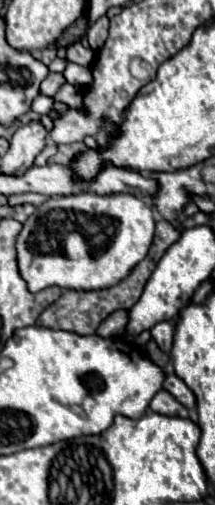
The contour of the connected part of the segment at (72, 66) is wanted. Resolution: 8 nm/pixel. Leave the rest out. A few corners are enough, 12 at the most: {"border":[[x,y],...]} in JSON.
{"border":[[66,63],[62,75],[72,85],[90,83],[90,69]]}

